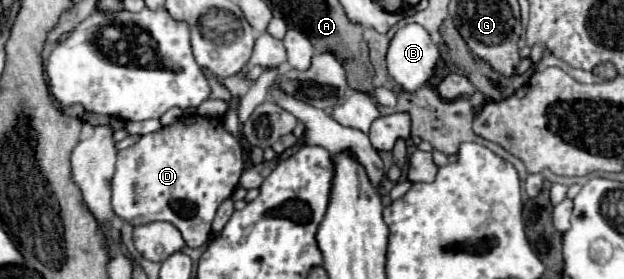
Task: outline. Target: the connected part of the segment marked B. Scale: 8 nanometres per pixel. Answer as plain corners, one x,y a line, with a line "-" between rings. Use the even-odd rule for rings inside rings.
420,24
402,26
390,40
386,54
390,76
406,88
406,92
416,92
428,82
438,58
438,46

